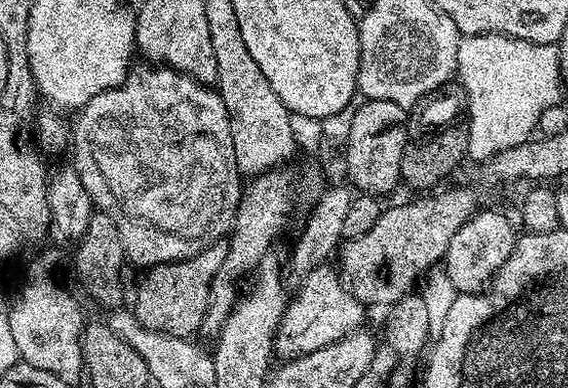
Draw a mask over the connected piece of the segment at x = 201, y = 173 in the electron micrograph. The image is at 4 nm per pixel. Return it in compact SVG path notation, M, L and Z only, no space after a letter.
M144 66L138 70L130 71L125 81L117 88L95 94L85 106L76 113L77 121L71 124L71 163L73 169L79 174L79 182L83 182L87 194L93 200L96 211L106 212L119 226L119 238L123 238L125 247L125 259L130 265L145 264L174 264L176 260L186 260L203 250L207 246L224 241L233 231L233 220L237 217L237 207L241 201L243 191L243 177L235 162L235 150L231 142L231 126L227 106L223 106L223 98L220 92L210 85L201 84L195 78L187 74L177 72L173 68L164 66Z

